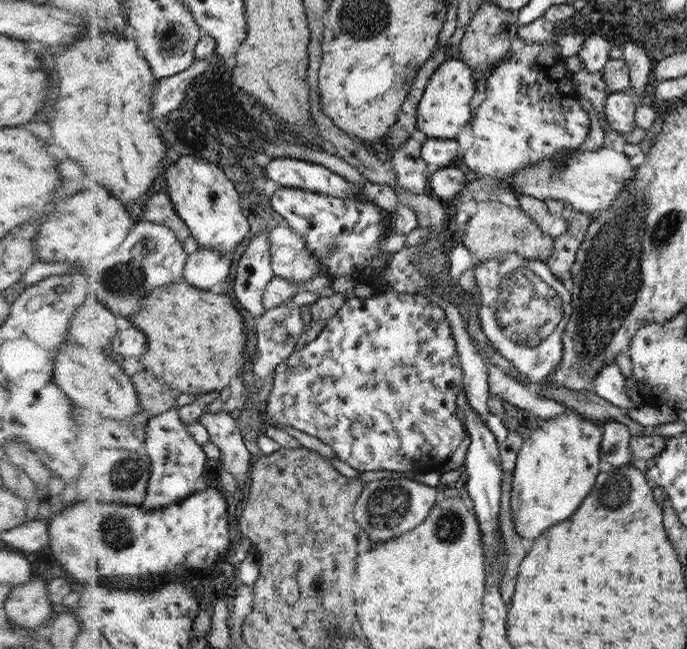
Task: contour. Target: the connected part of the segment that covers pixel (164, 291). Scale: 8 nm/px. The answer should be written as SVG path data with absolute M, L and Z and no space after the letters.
M185 279L177 280L171 285L149 292L143 307L131 318L130 324L141 328L150 341L148 352L141 358L144 367L170 384L178 393L188 392L199 397L220 392L223 388L228 388L238 374L242 374L248 356L248 330L246 318L242 318L242 312L232 304L230 296L192 286Z

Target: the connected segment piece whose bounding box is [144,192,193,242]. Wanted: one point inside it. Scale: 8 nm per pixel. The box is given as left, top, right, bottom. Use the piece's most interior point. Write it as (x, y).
(160, 208)

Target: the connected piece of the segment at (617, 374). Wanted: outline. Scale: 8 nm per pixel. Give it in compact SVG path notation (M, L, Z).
M611 362L600 370L592 382L591 389L601 398L618 408L637 408L626 393L626 378L616 362Z

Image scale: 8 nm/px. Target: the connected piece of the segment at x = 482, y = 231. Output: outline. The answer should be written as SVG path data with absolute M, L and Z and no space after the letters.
M494 196L477 202L476 213L469 216L463 235L462 244L471 252L476 264L493 258L503 260L512 252L522 258L545 261L554 252L555 238L547 236L520 206L507 206Z

